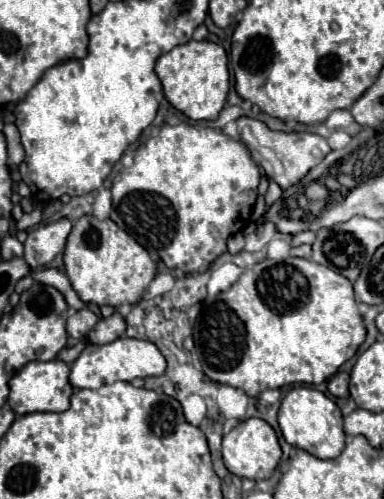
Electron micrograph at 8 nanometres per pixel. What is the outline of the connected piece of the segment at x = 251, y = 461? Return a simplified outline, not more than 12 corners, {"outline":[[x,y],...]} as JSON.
{"outline":[[263,419],[223,435],[223,463],[237,477],[269,479],[277,435]]}

